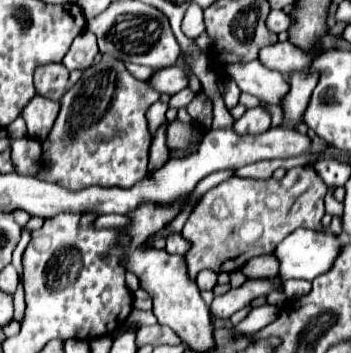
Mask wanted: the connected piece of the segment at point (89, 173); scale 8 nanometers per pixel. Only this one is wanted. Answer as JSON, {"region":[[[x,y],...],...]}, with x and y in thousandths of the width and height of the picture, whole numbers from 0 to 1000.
{"region":[[[296,156],[279,178],[251,190],[234,218],[217,229],[211,246],[188,258],[177,275],[177,303],[165,320],[165,337],[137,377],[137,388],[120,399],[120,473],[108,507],[171,518],[177,530],[376,530],[376,518],[393,518],[422,496],[422,433],[433,411],[433,382],[422,371],[416,314],[433,292],[456,280],[456,263],[422,246],[416,229],[382,224],[348,173],[319,167]]]}

